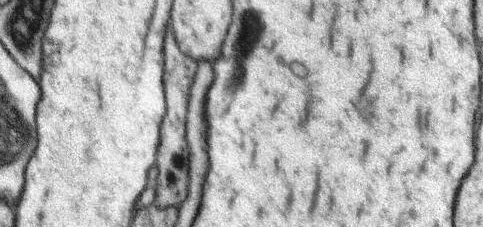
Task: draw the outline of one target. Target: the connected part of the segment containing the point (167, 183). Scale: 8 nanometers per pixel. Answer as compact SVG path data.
M167 24L163 38L163 92L165 92L165 112L159 128L159 146L155 154L157 176L154 188L153 204L158 209L167 207L178 208L186 197L188 180L188 146L186 143L186 110L189 87L196 71L196 62L183 54L175 40L171 26Z

